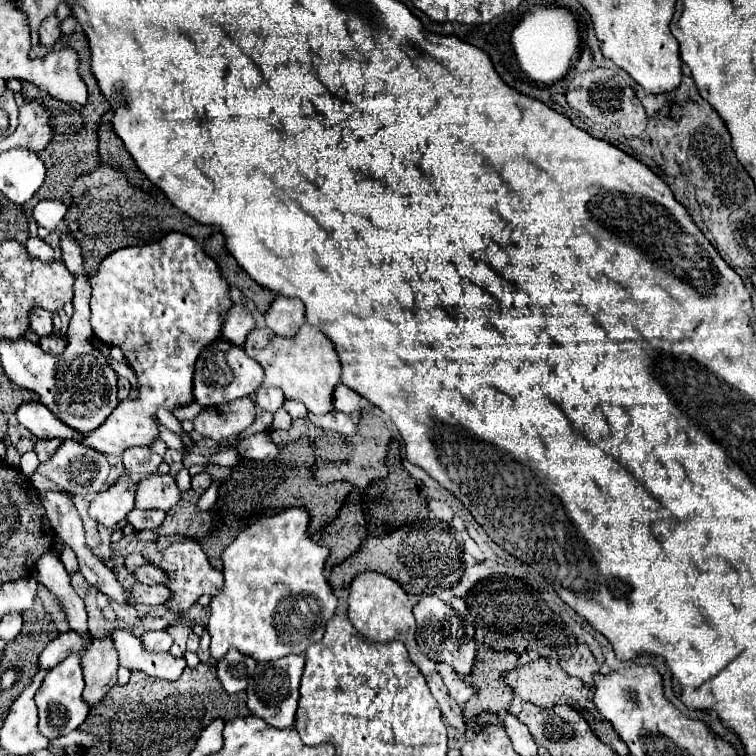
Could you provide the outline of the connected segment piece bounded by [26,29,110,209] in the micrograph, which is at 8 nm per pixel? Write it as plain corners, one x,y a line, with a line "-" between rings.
76,29
74,35
78,35
76,39
82,39
82,43
76,43
76,51
78,51
78,57
80,57
80,75
84,79
84,83
88,85
88,103
82,105
82,107
72,107
70,111
62,111
62,113
56,113
52,117
52,143
40,153
40,159
44,161
46,165
46,181
44,185
38,189
36,197
26,203
26,209
32,209
38,201
42,199
60,199
64,201
66,205
72,203
72,197
70,197
70,187
74,183
76,177
80,175
86,175
88,171
92,171
94,167
100,165
100,155
98,155
98,137
96,137
96,131
98,131
98,125
102,121
102,115
110,111
110,103
100,97
100,89
98,89
98,83
96,83
96,77
90,73
90,47
88,47
88,41
86,41
86,35
82,29

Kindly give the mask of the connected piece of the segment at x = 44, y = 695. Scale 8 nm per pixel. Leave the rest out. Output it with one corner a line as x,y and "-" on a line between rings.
84,649
80,653
74,653
70,655
66,661
62,661
60,665
56,665
54,669
48,671
46,679
42,681
40,689
36,691
36,705
38,705
38,729
40,733
46,737
46,739
56,739
56,737
62,737
74,729
78,729
84,719
88,717
88,711
90,711
90,705
82,699
82,689
84,689
84,679
82,679
82,667
80,667
80,657
82,657

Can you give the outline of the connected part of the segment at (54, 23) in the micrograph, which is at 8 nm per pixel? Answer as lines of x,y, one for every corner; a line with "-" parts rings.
50,15
40,25
40,43
50,47
60,37
60,19
56,15

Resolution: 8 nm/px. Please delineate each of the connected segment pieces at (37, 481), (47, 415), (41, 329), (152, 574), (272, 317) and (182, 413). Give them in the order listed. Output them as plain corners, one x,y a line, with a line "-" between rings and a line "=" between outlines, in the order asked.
35,472
35,474
33,474
31,477
31,481
32,485
34,485
34,488
36,489
36,491
38,491
39,494
43,494
45,491
48,490
55,490
55,491
65,491
69,494
70,497
72,497
72,493
59,487
58,485
53,483
53,481
39,473
=
38,401
20,405
20,409
16,411
16,417
38,439
54,439
54,437
76,439
76,441
82,439
80,433
76,433
74,429
68,429
68,425
52,417
52,413
=
34,309
32,311
32,329
44,337
48,333
54,333
54,323
52,323
52,315
44,309
=
142,565
142,567
136,567
134,569
134,573
132,573
140,583
144,583
144,585
162,585
162,581
164,581
164,571
162,569
158,569
158,567
154,567
154,565
=
278,295
274,299
272,307
264,317
266,317
266,325
274,333
286,335
286,337
294,337
300,331
300,327
306,323
304,303
300,299
290,299
284,295
=
190,403
190,405
184,405
184,407
180,407
180,409
174,409
172,413
176,415
176,419
180,419
180,421
194,421
196,419
196,415
198,413
202,413
204,411
204,407
202,405
196,405
196,403

